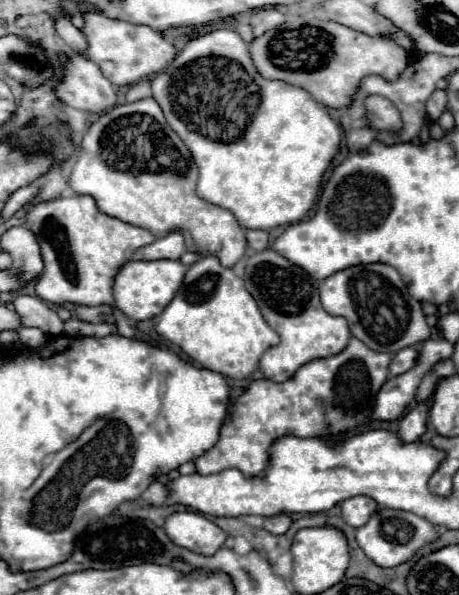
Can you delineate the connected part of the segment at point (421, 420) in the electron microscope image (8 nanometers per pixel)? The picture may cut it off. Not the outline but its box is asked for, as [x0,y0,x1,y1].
[399,401,429,441]

